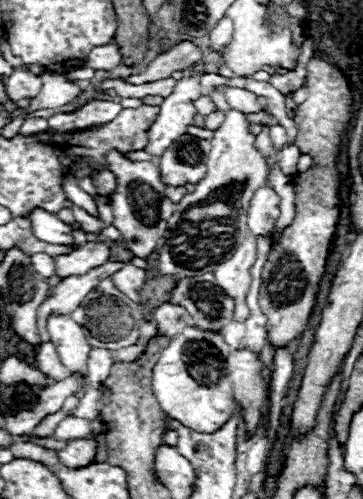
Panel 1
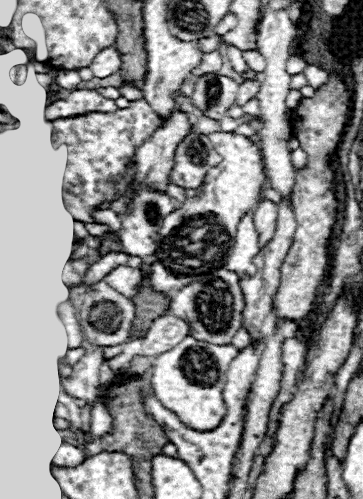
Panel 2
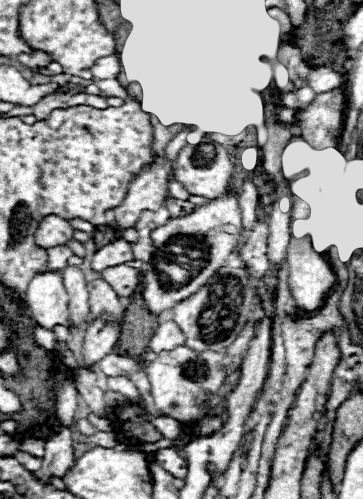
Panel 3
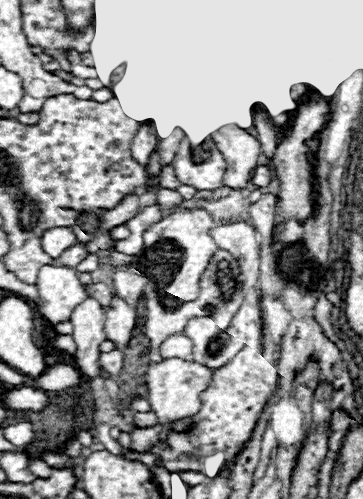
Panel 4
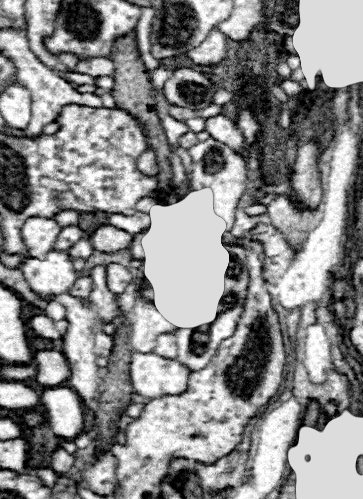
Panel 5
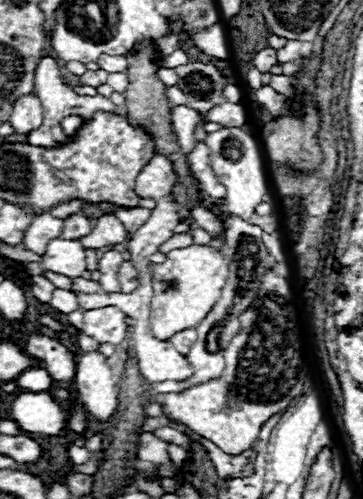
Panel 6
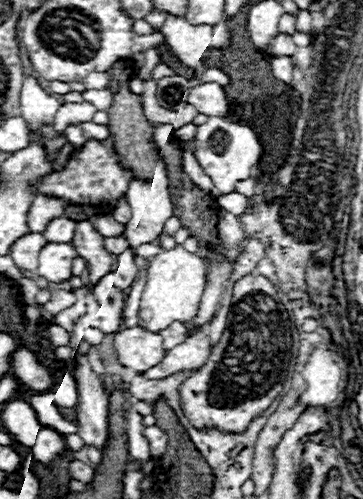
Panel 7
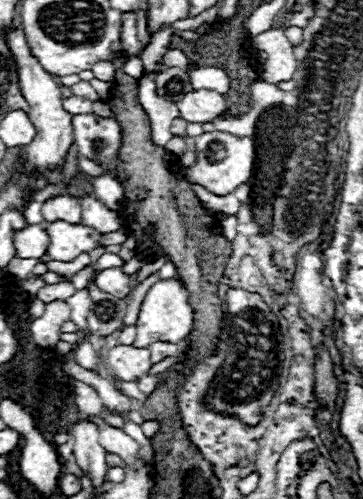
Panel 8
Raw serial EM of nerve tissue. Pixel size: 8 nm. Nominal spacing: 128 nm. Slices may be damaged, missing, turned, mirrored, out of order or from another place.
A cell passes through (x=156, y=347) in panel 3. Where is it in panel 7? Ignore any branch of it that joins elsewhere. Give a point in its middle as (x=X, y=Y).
(x=177, y=333)

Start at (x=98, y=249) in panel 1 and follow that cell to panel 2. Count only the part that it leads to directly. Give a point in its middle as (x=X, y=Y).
(x=70, y=273)

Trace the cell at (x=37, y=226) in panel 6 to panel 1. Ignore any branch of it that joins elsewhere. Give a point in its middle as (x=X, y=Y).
(x=48, y=228)

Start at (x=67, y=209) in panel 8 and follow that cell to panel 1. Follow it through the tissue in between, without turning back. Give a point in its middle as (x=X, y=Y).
(x=43, y=263)

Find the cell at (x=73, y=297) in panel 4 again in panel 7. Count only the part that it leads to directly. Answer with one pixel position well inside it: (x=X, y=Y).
(x=55, y=260)

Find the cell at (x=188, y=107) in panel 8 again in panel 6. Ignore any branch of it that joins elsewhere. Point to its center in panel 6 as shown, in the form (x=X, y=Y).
(x=230, y=115)

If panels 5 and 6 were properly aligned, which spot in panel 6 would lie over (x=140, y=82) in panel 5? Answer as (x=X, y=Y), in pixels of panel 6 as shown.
(x=153, y=78)

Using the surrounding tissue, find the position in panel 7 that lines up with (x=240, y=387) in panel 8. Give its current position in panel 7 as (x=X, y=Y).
(x=245, y=376)

